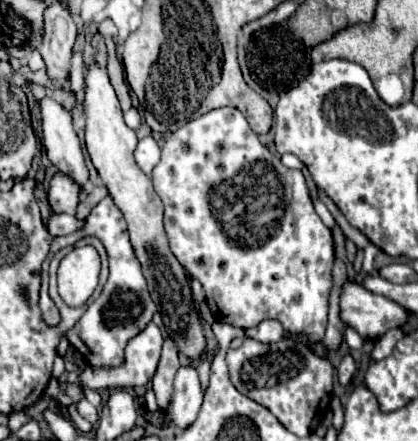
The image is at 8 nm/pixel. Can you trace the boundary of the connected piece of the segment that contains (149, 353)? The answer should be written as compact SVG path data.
M149 322L145 326L145 330L141 330L135 338L131 338L125 346L125 360L121 366L117 368L93 368L93 366L87 366L85 372L81 374L81 382L83 386L87 388L93 388L93 390L101 390L101 388L127 388L127 386L145 386L153 374L155 374L155 366L159 362L159 354L161 354L161 344L163 344L163 336L161 336L161 330Z

